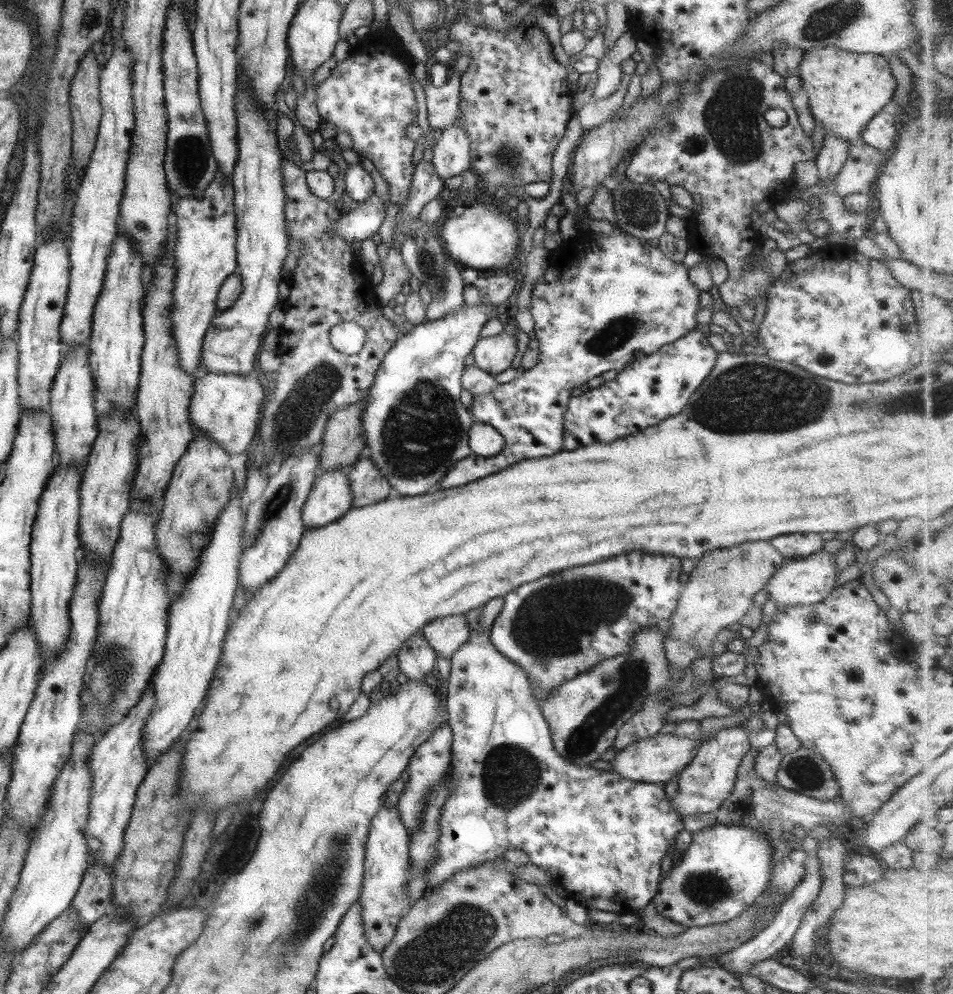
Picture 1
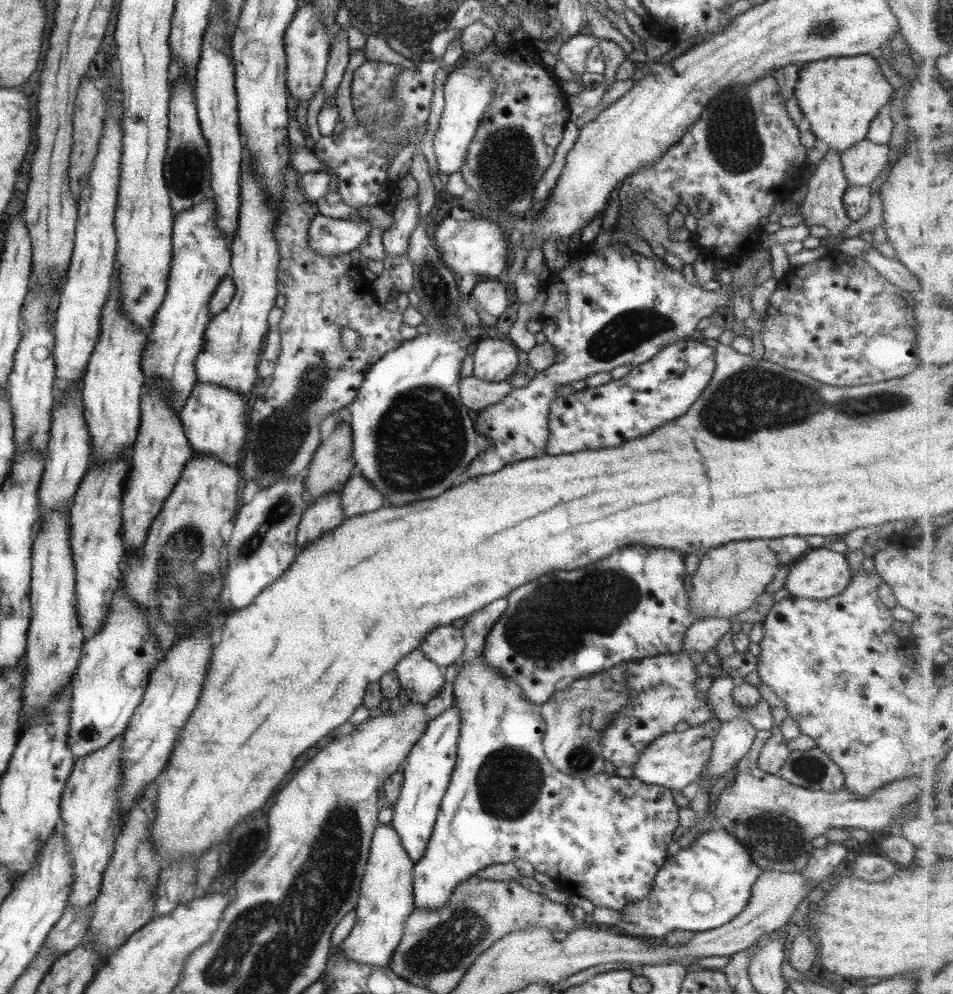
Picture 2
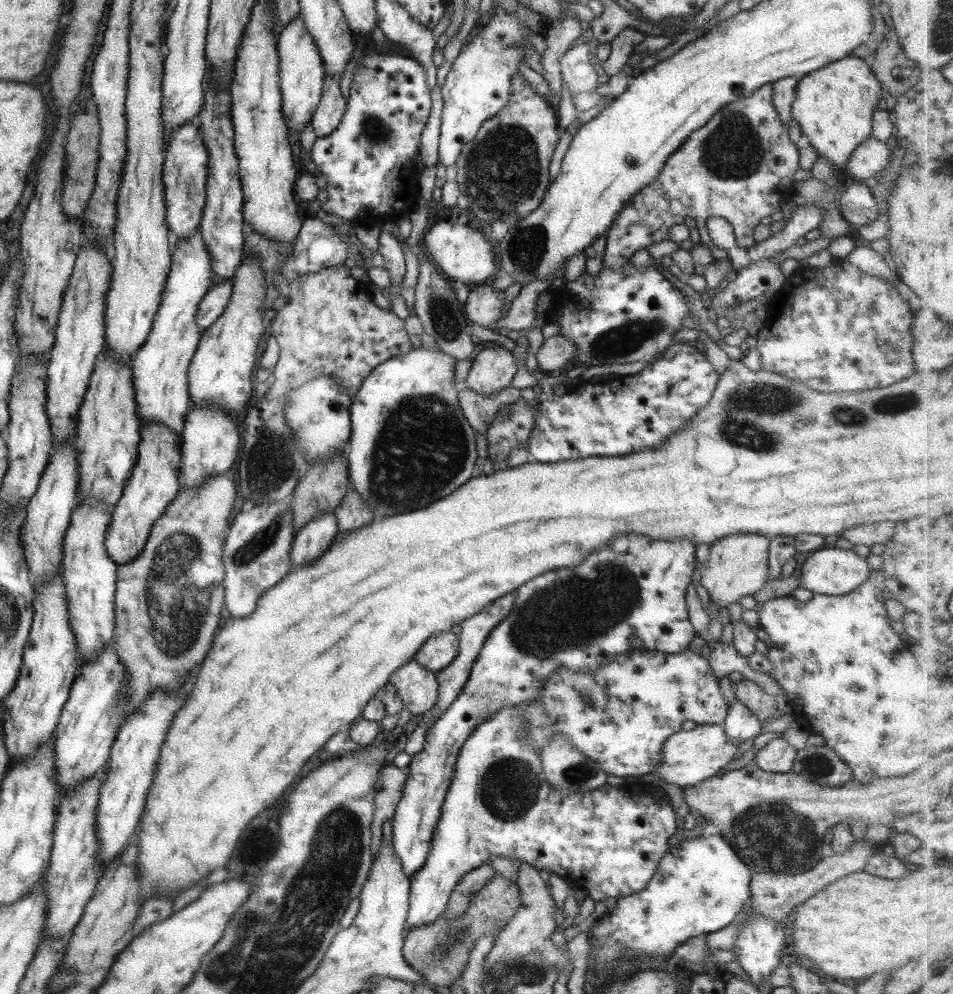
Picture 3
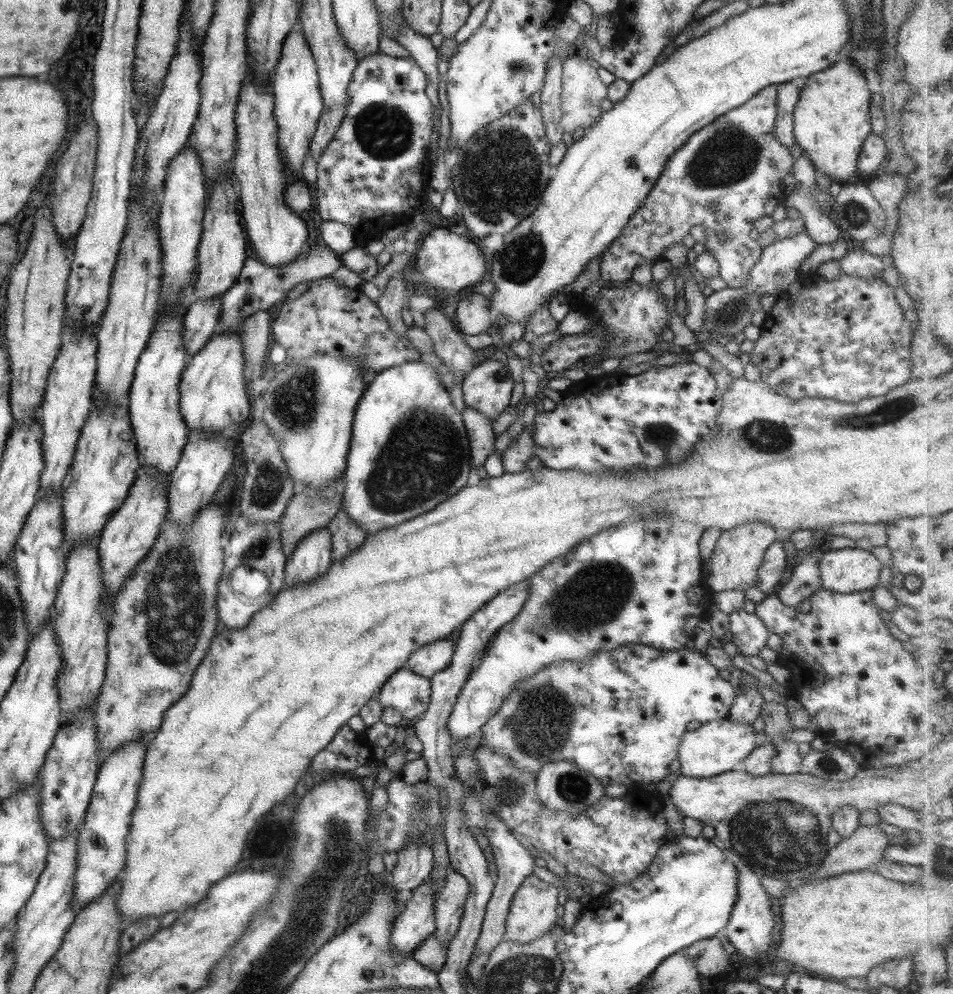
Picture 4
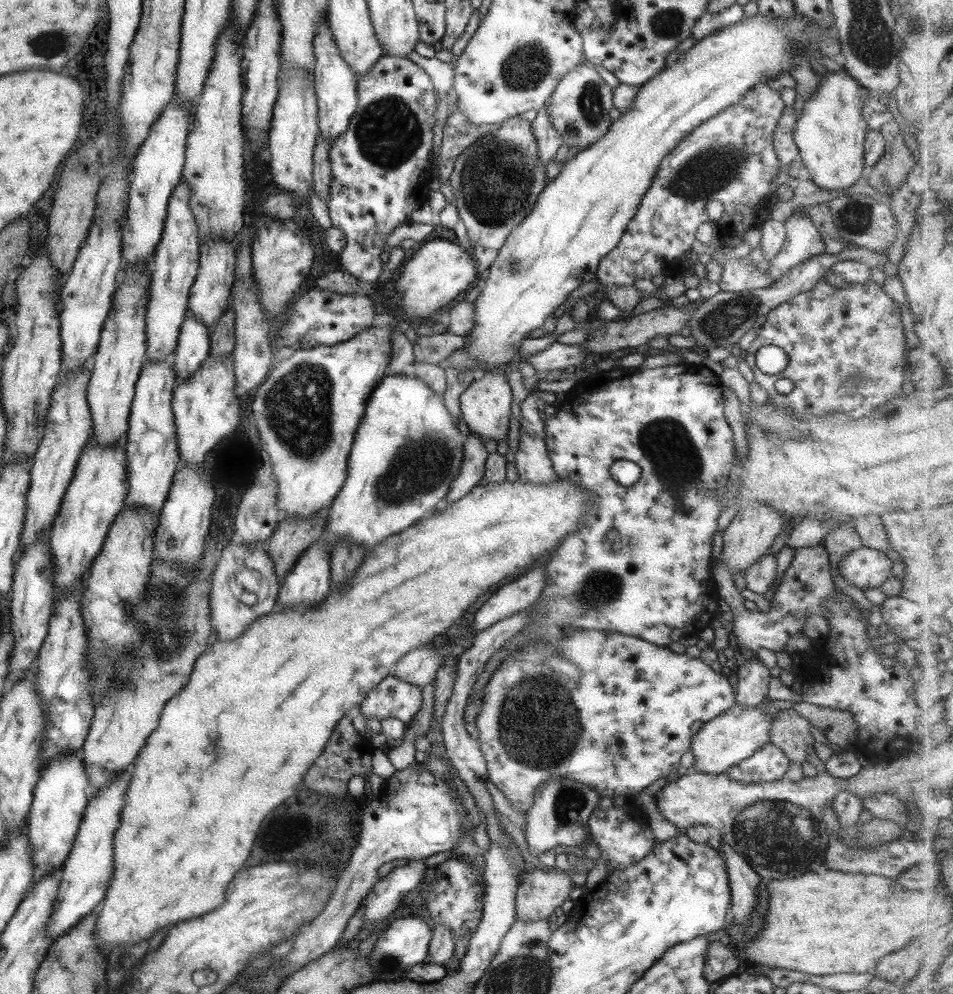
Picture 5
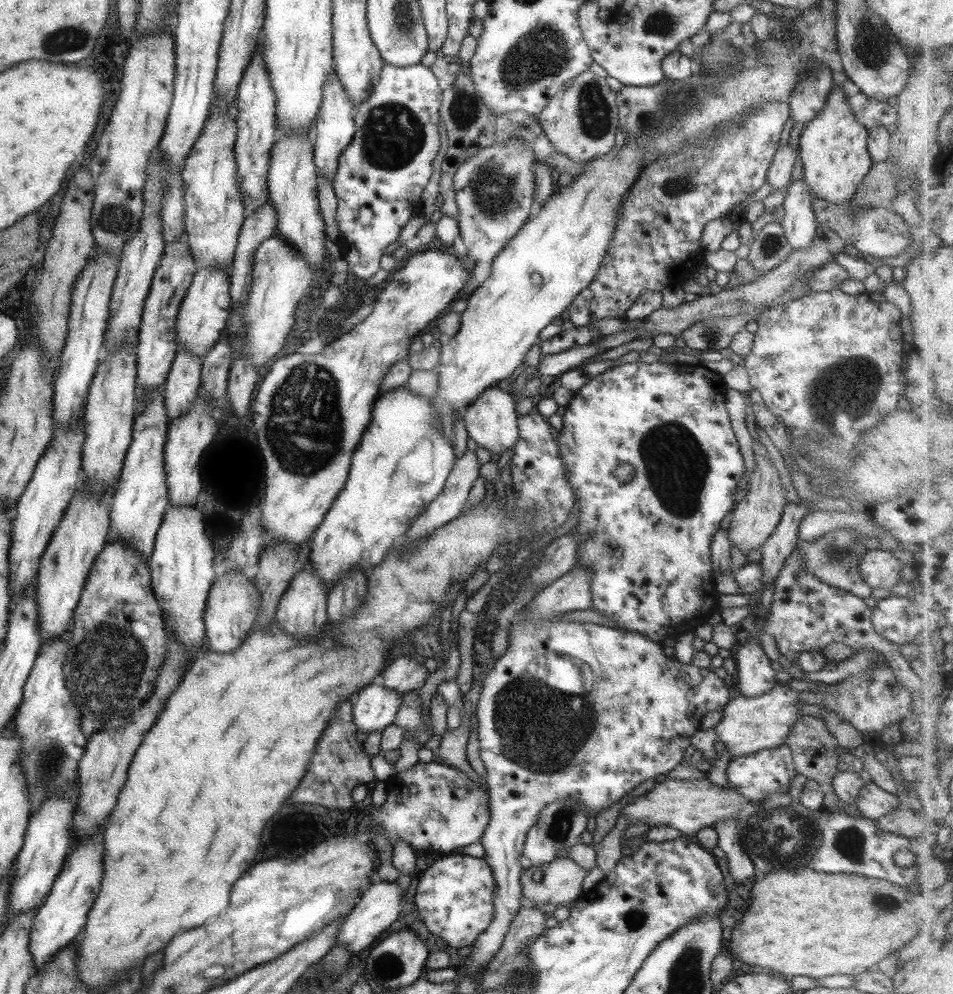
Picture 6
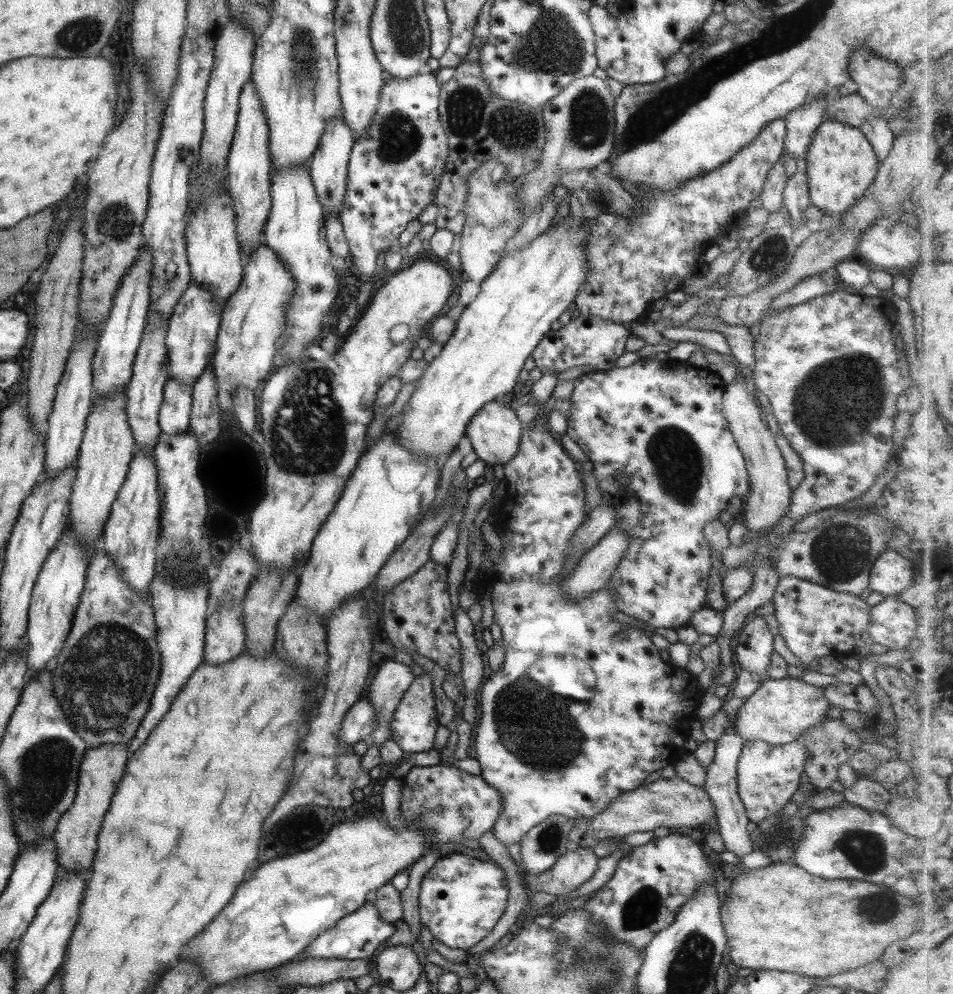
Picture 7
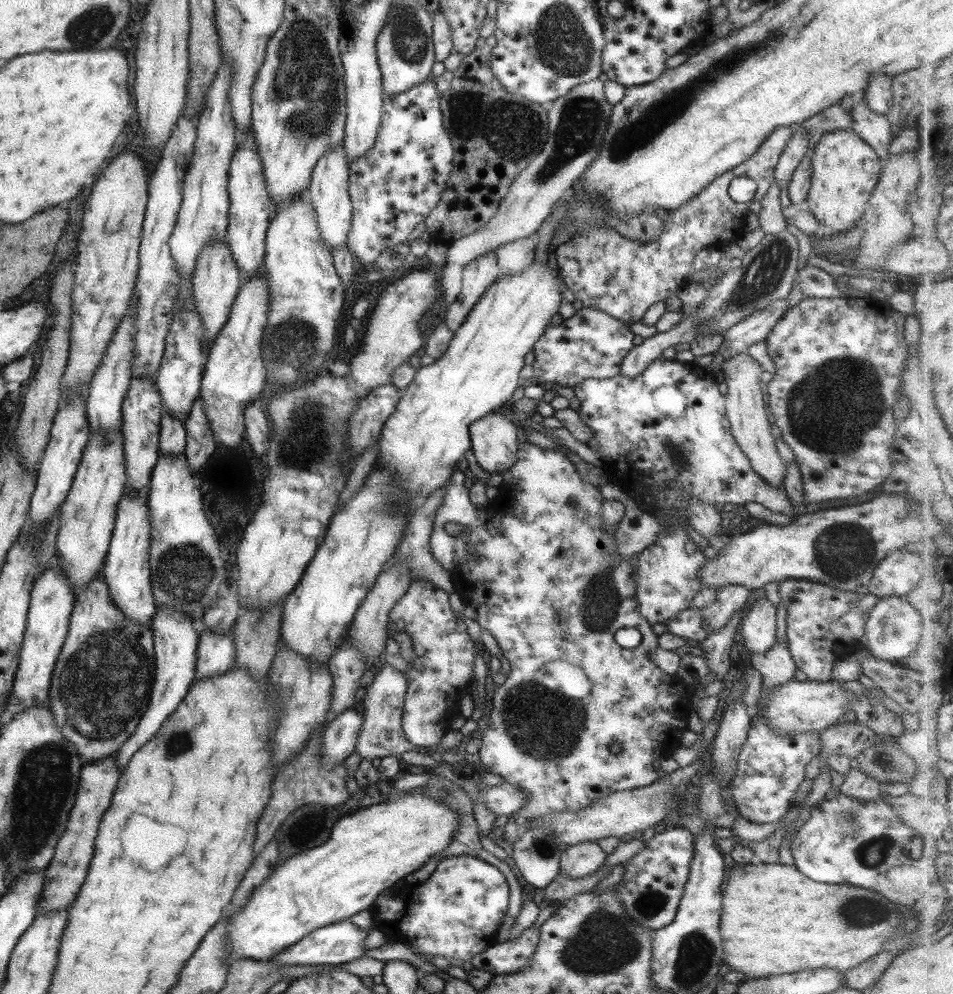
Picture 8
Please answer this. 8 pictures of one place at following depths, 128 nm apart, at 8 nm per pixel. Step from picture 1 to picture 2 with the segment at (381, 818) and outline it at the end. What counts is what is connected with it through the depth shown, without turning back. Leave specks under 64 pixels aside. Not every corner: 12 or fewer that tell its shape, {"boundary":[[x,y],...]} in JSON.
{"boundary":[[373,832],[354,925],[335,954],[388,968],[414,910],[414,863]]}

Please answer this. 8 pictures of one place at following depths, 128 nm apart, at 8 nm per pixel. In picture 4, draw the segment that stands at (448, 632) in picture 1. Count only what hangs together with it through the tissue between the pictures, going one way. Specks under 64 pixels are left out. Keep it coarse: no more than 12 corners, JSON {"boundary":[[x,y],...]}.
{"boundary":[[439,639],[414,650],[403,669],[423,678],[443,671],[454,642]]}

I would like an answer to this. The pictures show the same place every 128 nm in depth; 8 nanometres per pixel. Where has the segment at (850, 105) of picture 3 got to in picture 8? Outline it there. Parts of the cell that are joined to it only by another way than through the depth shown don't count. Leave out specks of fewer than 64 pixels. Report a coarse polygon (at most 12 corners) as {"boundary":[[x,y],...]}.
{"boundary":[[852,130],[810,151],[805,205],[831,235],[853,229],[879,178]]}

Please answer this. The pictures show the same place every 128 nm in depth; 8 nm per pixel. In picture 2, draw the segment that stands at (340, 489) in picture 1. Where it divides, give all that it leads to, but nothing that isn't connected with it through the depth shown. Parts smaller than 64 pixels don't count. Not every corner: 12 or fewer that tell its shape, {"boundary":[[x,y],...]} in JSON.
{"boundary":[[339,492],[306,504],[297,525],[297,551],[339,526]]}

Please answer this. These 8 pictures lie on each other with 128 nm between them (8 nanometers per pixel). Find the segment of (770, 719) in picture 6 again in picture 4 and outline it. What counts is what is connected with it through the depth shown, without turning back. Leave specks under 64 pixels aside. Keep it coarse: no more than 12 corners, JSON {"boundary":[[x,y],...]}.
{"boundary":[[729,718],[685,731],[679,775],[709,778],[738,768],[759,736]]}

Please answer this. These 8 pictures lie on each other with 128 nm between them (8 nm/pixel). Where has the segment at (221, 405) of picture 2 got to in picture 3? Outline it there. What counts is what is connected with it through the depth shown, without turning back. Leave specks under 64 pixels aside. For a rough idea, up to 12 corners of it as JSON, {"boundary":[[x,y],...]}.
{"boundary":[[190,408],[180,490],[231,468],[239,434],[227,410]]}

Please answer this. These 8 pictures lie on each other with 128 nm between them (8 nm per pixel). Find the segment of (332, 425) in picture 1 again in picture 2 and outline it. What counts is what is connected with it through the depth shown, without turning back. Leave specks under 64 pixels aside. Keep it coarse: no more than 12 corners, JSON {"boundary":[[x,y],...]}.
{"boundary":[[346,417],[302,474],[306,504],[340,492],[355,462]]}

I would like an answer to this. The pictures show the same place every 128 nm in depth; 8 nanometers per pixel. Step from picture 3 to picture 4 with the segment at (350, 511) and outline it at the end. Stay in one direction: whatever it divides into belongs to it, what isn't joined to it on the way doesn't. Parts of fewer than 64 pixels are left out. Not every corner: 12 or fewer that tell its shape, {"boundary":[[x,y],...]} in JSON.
{"boundary":[[343,510],[326,526],[331,555],[341,562],[361,546],[367,532]]}

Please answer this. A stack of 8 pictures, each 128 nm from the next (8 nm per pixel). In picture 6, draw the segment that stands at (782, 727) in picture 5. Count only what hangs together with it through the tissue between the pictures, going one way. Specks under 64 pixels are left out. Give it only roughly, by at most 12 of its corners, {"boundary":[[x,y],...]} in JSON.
{"boundary":[[802,715],[787,730],[797,773],[830,785],[839,756],[823,719]]}

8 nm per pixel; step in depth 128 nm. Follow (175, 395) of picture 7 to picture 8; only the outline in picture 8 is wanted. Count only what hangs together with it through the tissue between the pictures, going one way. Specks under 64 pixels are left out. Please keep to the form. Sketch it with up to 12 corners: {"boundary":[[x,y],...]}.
{"boundary":[[162,408],[158,454],[184,452],[186,430],[181,420]]}

